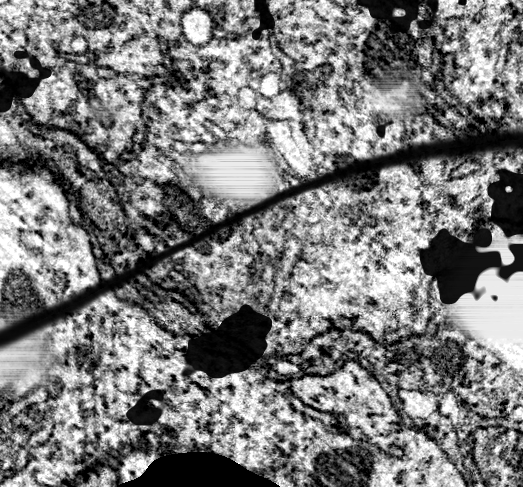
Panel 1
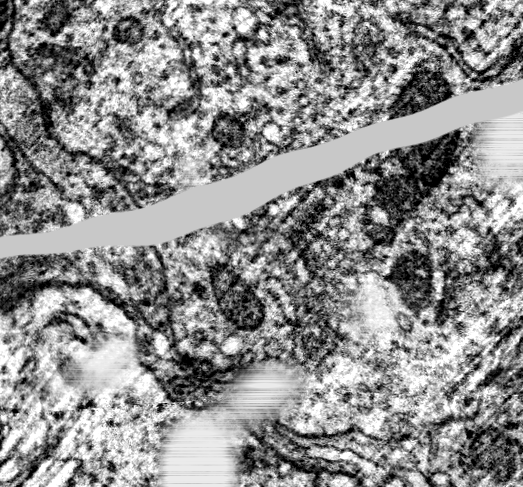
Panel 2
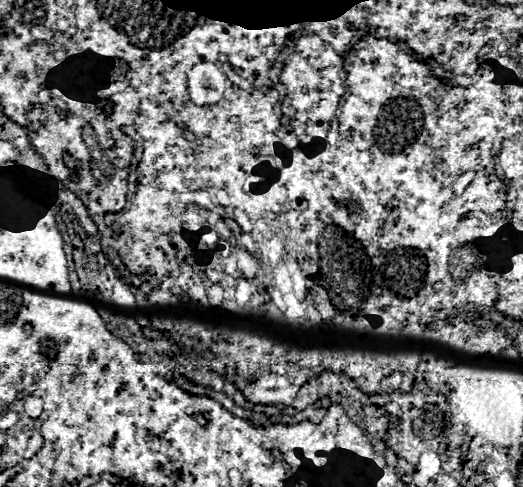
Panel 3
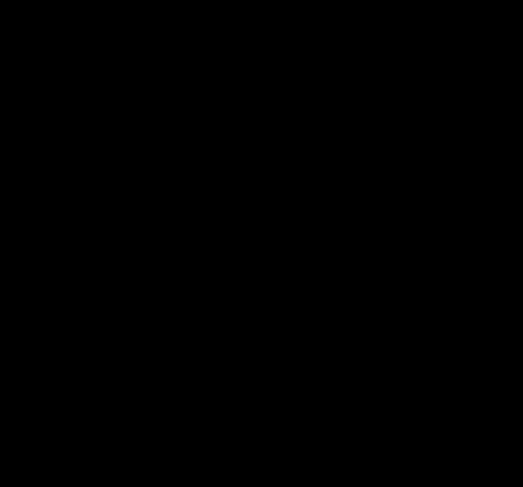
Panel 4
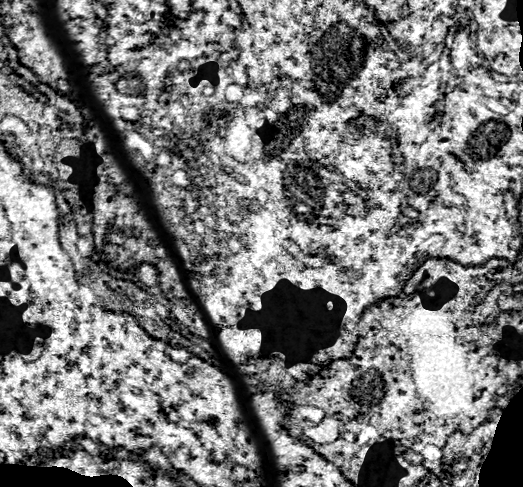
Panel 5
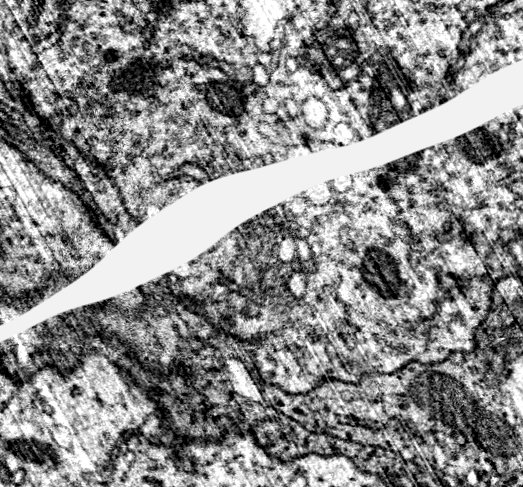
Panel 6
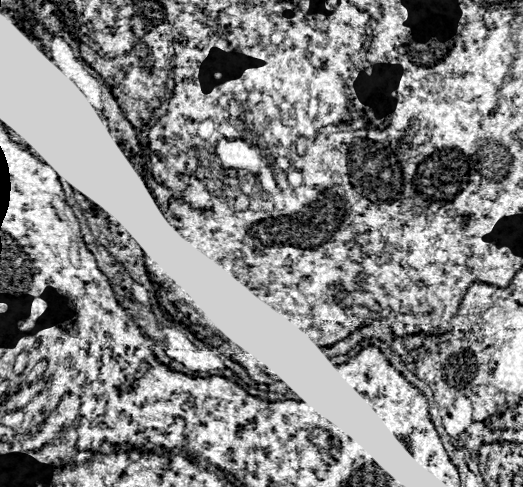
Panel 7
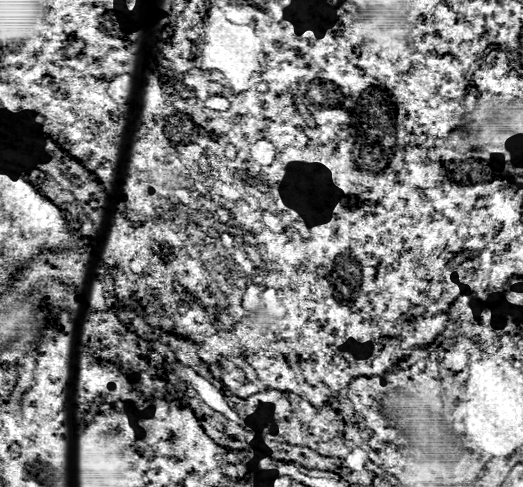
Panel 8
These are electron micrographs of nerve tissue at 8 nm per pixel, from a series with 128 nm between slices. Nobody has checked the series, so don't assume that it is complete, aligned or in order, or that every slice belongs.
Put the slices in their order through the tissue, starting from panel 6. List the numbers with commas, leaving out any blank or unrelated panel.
6, 8, 2, 5, 1, 3, 7

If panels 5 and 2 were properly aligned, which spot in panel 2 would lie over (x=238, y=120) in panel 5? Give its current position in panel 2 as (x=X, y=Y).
(x=337, y=195)

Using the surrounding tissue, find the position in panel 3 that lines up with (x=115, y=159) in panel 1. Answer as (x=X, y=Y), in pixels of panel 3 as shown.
(x=109, y=214)

